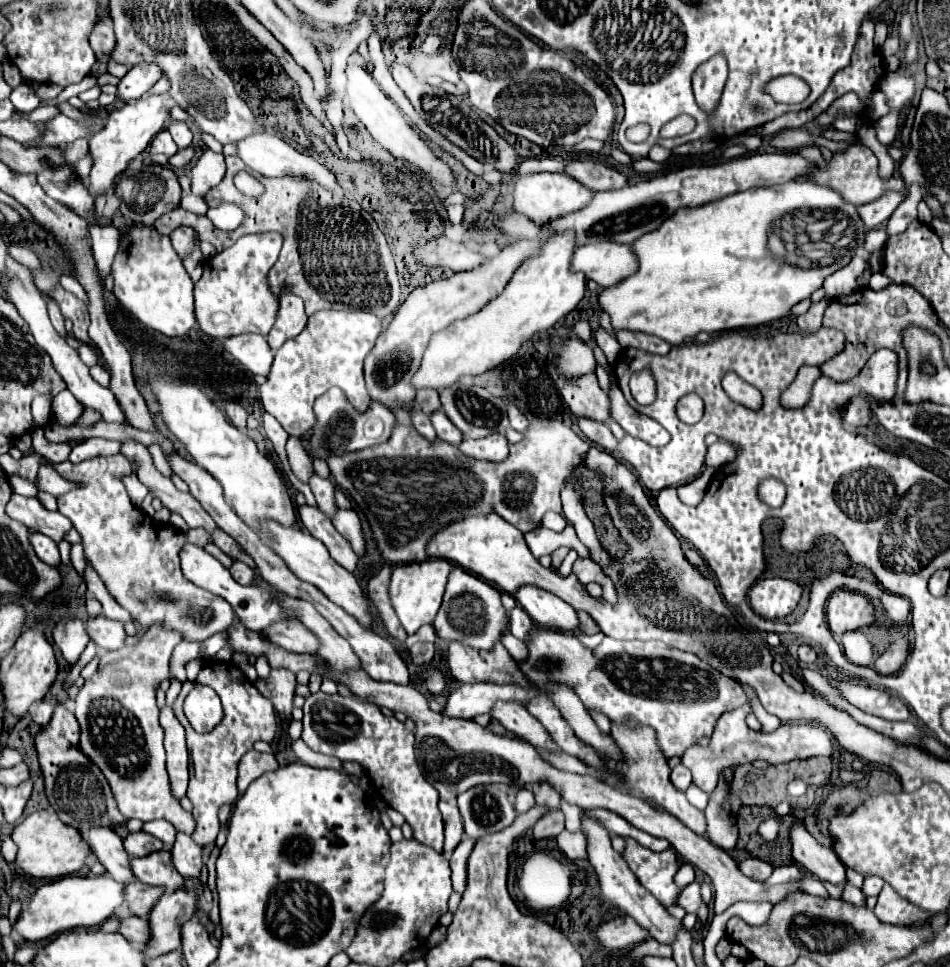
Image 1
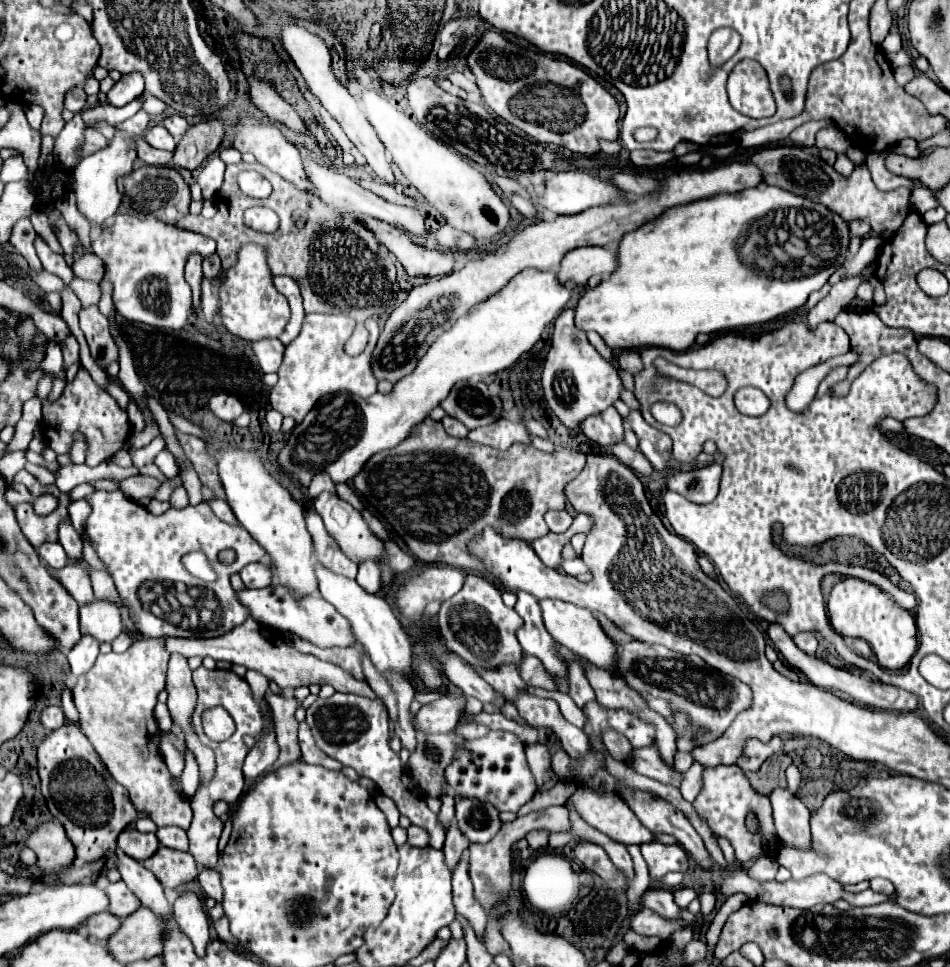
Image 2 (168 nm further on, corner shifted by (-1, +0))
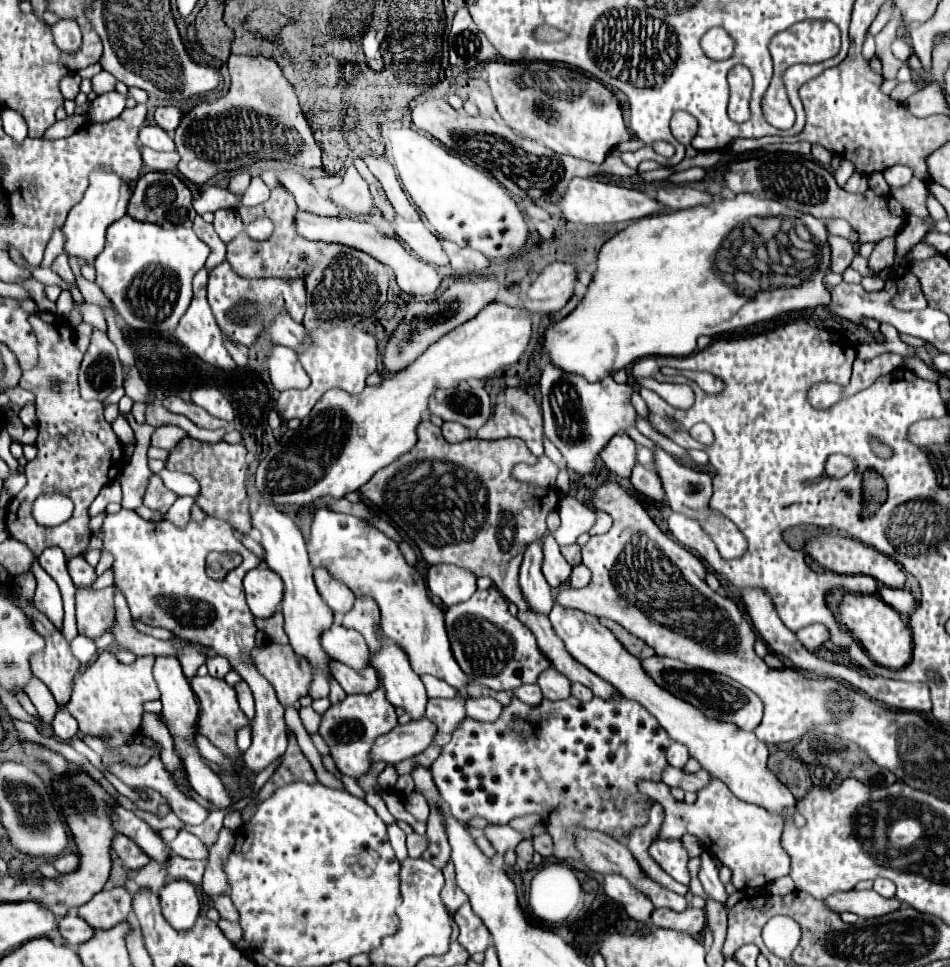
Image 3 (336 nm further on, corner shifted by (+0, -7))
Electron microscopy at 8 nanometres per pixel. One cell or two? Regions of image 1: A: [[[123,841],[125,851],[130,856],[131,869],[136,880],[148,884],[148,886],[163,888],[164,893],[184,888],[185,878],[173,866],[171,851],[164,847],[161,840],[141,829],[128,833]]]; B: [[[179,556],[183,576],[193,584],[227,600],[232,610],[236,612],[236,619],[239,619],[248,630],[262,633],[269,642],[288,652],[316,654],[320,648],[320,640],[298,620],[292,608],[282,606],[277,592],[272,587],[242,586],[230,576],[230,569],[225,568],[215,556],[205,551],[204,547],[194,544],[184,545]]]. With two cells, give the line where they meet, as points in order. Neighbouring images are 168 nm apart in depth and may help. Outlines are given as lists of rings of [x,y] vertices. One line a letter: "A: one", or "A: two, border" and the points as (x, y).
A: two, border (164, 848), (141, 857), (130, 857)
B: two, border (297, 619), (291, 618), (273, 622), (262, 633)

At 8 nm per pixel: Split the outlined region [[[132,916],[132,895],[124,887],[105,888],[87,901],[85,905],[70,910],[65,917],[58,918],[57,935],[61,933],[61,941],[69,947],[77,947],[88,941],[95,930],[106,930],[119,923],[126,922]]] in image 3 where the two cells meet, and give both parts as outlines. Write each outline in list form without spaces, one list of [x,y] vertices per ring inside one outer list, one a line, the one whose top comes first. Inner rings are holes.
[[[104,887],[75,912],[94,930],[111,929],[132,916],[132,895],[124,887]]]
[[[70,910],[65,917],[58,918],[56,924],[57,935],[61,933],[61,941],[69,947],[77,947],[88,941],[95,933],[93,927],[80,919],[75,910]]]

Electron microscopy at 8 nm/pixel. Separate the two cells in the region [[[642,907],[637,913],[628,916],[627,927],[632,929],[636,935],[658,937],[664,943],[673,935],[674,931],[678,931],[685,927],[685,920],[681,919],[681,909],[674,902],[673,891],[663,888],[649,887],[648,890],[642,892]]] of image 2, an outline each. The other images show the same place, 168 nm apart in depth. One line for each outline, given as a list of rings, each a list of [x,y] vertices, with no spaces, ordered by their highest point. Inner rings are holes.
[[[649,887],[648,890],[642,892],[642,906],[658,913],[661,918],[666,918],[670,921],[681,920],[681,909],[674,902],[673,891],[663,888]]]
[[[643,906],[640,911],[628,916],[627,923],[627,927],[632,929],[636,935],[658,937],[664,943],[673,935],[674,931],[682,929],[685,925],[686,922],[683,919],[670,921]]]

